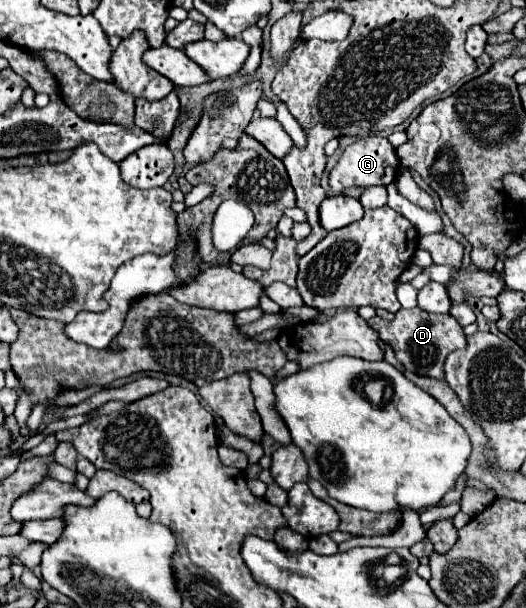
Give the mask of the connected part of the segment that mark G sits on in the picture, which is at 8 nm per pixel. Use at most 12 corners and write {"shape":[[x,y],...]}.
{"shape":[[384,136],[350,144],[330,172],[330,190],[388,186],[398,156]]}

